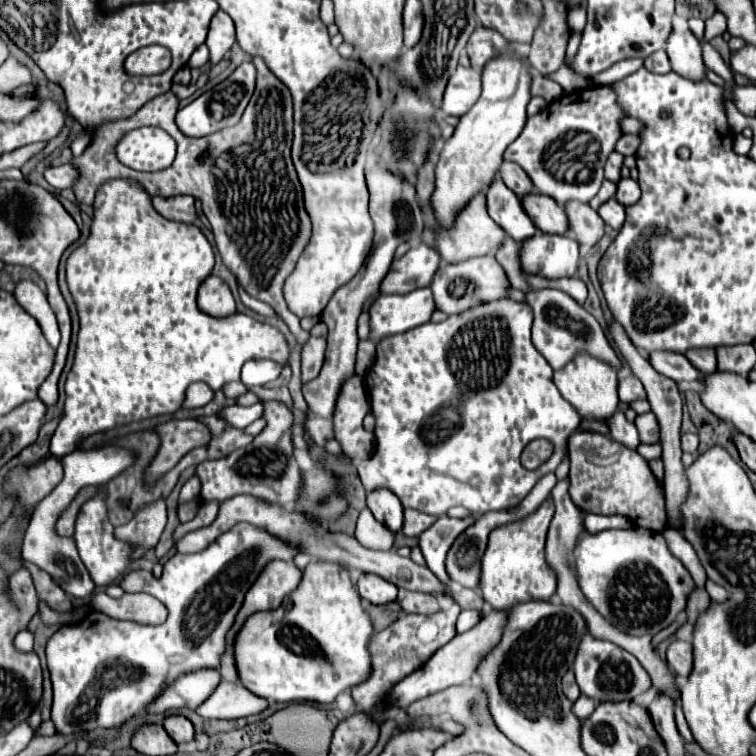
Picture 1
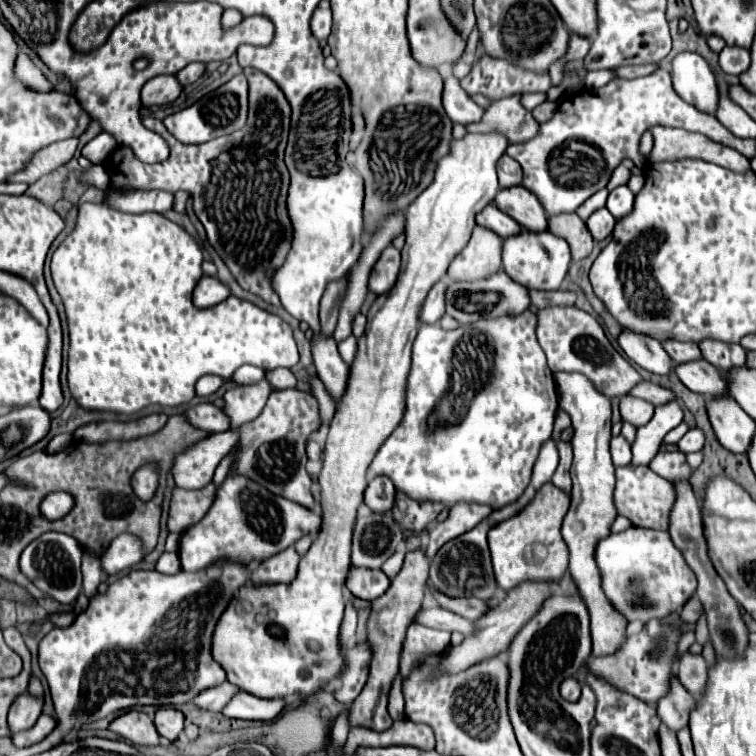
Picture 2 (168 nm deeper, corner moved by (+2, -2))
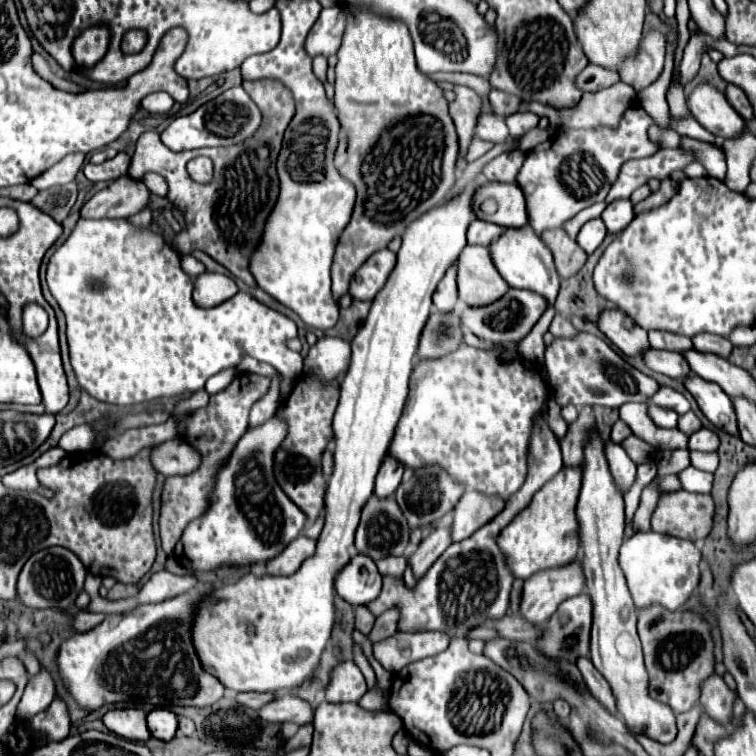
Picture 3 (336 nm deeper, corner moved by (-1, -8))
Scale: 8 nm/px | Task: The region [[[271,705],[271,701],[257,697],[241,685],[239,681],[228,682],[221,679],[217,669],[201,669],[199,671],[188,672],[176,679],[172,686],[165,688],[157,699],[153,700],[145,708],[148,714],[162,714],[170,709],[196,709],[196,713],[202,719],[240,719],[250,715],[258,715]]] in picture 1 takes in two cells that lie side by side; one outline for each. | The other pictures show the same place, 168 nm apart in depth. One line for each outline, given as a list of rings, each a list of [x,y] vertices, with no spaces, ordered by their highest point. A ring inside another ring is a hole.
[[[201,669],[188,672],[176,679],[172,686],[165,688],[157,699],[145,708],[148,714],[162,714],[170,709],[196,709],[208,699],[222,682],[217,669]]]
[[[222,680],[208,699],[196,708],[202,719],[240,719],[258,715],[271,705],[271,701],[257,697],[239,681]]]

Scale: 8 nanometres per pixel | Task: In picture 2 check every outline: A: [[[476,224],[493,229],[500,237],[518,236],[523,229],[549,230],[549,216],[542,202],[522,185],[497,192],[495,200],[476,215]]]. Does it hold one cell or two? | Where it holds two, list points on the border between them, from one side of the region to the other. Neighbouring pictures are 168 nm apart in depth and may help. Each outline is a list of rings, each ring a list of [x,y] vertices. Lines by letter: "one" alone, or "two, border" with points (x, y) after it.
A: two, border (495, 200), (508, 213), (523, 228)

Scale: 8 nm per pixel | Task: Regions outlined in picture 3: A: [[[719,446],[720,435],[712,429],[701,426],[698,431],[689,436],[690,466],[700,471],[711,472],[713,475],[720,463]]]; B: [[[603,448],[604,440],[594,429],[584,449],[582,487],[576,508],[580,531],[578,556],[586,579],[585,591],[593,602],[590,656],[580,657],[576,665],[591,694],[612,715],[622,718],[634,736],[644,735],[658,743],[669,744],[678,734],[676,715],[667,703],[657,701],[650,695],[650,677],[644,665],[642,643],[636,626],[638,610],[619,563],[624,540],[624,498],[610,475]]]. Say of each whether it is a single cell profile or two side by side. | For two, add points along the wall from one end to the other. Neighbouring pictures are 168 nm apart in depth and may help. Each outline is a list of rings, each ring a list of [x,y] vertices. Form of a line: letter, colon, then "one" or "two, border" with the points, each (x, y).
A: two, border (689, 450), (703, 450), (717, 451)
B: two, border (590, 656), (590, 661), (610, 687), (618, 715)

